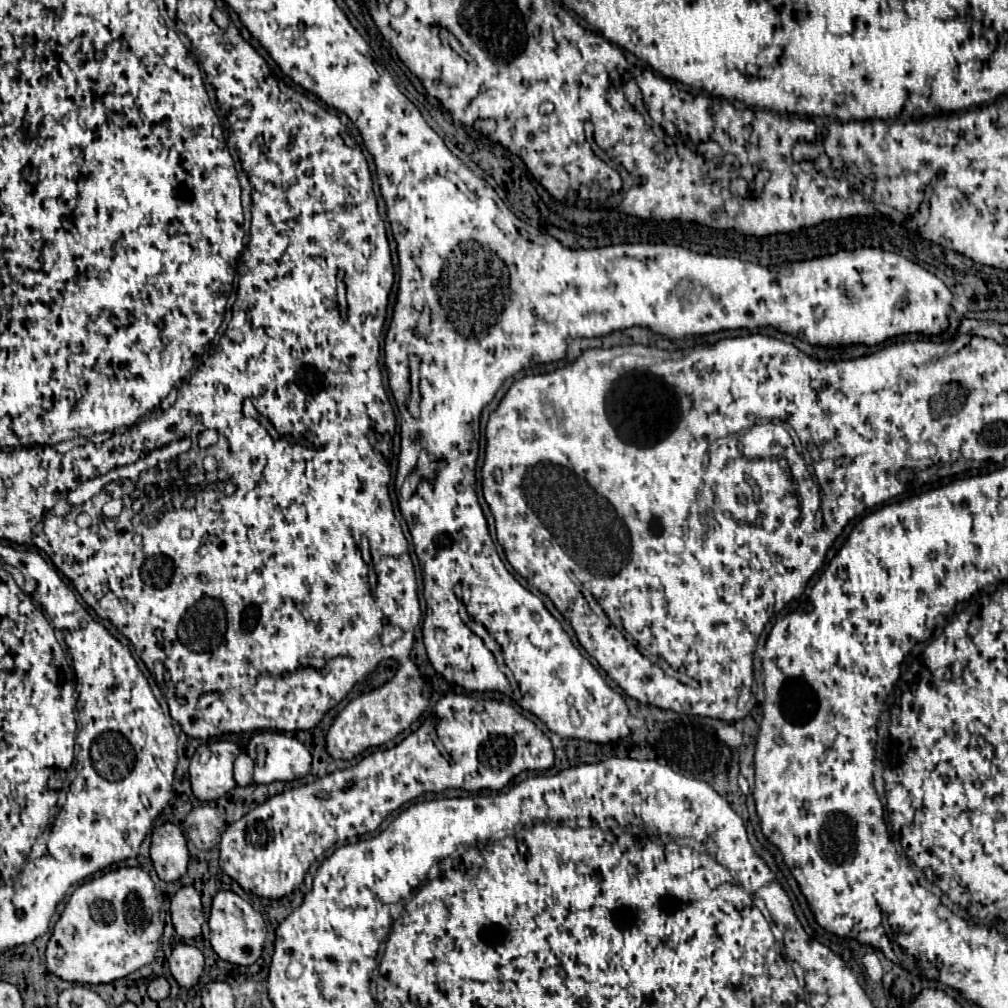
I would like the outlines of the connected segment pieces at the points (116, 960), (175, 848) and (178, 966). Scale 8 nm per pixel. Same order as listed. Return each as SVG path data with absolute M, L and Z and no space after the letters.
M118 868L106 872L90 882L78 886L60 920L54 926L52 938L46 948L46 966L52 974L66 982L76 984L102 984L128 976L130 972L146 966L154 960L160 946L160 904L156 900L156 888L148 872L142 868Z
M164 822L152 832L150 858L158 878L164 882L174 882L186 874L188 846L182 830L176 824Z
M178 944L178 946L174 946L174 950L168 958L168 964L170 964L170 972L176 978L176 982L182 988L192 988L198 982L198 978L202 976L204 956L194 946Z

